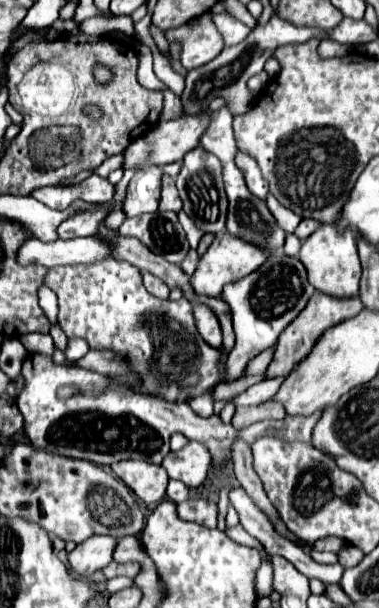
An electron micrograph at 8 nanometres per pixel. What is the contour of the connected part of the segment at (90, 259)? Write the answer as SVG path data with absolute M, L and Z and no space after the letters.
M30 237L24 241L22 249L18 249L18 265L38 263L44 267L56 267L72 263L94 263L104 257L110 257L110 245L106 245L100 237L78 237L70 241L56 239L52 243Z

